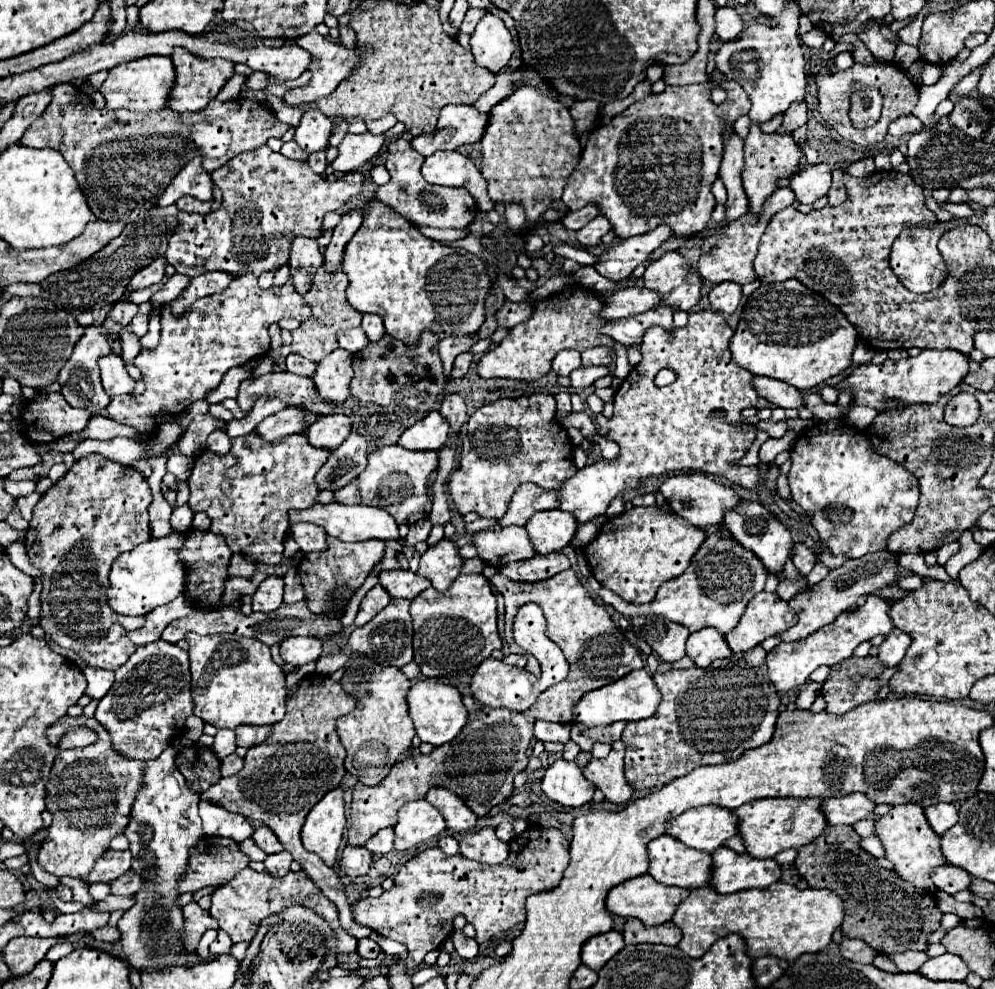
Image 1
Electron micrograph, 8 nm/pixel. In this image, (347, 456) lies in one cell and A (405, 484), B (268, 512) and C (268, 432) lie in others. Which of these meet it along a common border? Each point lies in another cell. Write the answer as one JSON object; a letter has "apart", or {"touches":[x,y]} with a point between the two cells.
{"A":{"touches":[357,475]},"B":{"touches":[319,469]},"C":"apart"}

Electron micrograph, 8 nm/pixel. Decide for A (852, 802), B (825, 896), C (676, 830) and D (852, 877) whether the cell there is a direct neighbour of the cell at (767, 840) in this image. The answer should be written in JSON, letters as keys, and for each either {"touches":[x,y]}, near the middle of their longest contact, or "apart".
{"A":{"touches":[823,813]},"B":"apart","C":{"touches":[738,821]},"D":{"touches":[814,840]}}

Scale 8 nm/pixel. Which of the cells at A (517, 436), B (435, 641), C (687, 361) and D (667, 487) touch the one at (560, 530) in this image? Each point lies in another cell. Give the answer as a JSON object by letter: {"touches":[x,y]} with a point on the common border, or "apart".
{"A":"apart","B":"apart","C":{"touches":[570,512]},"D":"apart"}

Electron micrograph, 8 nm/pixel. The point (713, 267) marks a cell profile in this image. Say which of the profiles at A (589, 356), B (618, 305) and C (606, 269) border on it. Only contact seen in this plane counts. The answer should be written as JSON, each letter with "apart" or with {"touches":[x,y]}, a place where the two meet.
{"A":"apart","B":"apart","C":"apart"}

